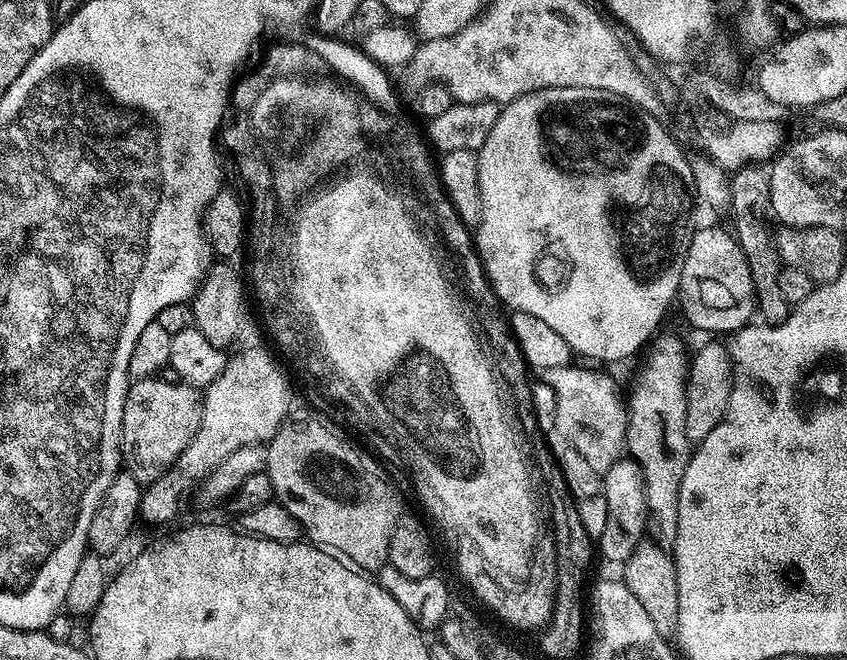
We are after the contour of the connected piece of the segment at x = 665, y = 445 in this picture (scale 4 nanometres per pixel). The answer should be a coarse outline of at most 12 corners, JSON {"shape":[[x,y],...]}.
{"shape":[[652,337],[626,396],[647,515],[675,541],[690,352]]}

